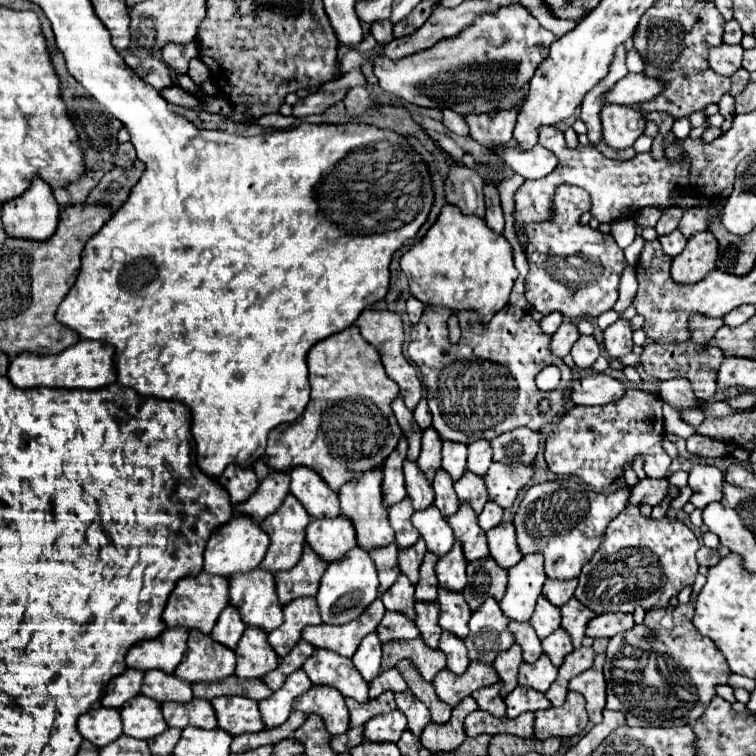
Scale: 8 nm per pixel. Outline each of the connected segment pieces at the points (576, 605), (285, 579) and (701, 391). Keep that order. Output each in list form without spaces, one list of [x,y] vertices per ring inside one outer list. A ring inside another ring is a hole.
[[[570,598],[568,604],[564,604],[560,610],[562,610],[562,628],[570,634],[574,648],[580,648],[586,624],[594,618],[594,612],[582,606],[576,598]]]
[[[304,548],[300,562],[292,570],[278,572],[274,576],[280,606],[286,606],[288,602],[302,596],[316,596],[320,578],[326,568],[328,564],[322,564],[322,560],[318,560],[310,548]]]
[[[692,340],[686,344],[658,344],[648,342],[642,352],[642,366],[644,370],[656,380],[672,380],[672,378],[686,378],[692,382],[692,390],[698,400],[710,400],[716,392],[716,372],[722,362],[718,348],[714,346],[696,346]]]

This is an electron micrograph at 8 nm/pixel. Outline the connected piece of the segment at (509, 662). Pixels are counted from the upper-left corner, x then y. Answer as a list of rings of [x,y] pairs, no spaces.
[[[512,644],[512,648],[502,654],[502,656],[496,656],[494,660],[494,670],[502,682],[502,690],[500,690],[500,696],[506,696],[510,694],[514,688],[516,688],[516,676],[518,676],[518,666],[522,664],[522,652],[518,652],[518,646]]]

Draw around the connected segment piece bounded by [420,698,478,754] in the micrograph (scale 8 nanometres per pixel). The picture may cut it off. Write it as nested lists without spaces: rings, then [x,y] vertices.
[[[466,698],[462,704],[458,704],[458,708],[452,710],[452,718],[448,720],[446,726],[430,722],[420,736],[420,744],[424,748],[428,748],[432,754],[454,752],[466,738],[464,718],[470,712],[474,712],[476,708],[478,708],[478,704],[474,704],[474,698]]]

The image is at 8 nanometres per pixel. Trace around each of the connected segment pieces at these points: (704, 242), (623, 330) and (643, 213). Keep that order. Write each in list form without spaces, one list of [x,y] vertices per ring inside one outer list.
[[[712,232],[694,234],[684,252],[672,260],[672,278],[678,284],[700,282],[708,272],[716,268],[718,240]]]
[[[616,320],[608,330],[604,330],[604,350],[608,352],[610,360],[618,360],[620,356],[626,356],[632,352],[632,328],[626,320]]]
[[[642,208],[636,214],[636,224],[642,226],[642,228],[646,228],[646,226],[652,226],[654,228],[661,215],[660,210],[656,210],[656,208]]]

